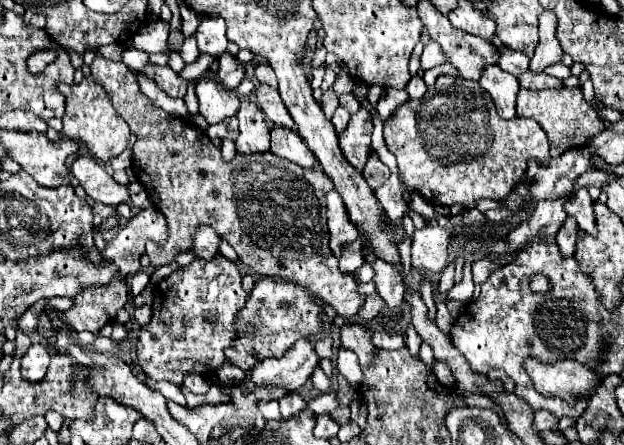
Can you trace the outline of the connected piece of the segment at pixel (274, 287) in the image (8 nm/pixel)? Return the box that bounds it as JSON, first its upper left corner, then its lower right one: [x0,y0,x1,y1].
[227,278,321,370]

